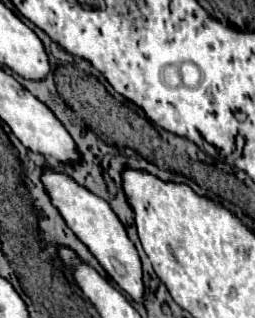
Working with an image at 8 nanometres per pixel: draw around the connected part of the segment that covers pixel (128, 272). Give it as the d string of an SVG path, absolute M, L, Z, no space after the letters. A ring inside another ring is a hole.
M43 167L41 183L45 185L45 191L49 193L53 207L61 213L67 227L87 245L87 249L95 255L95 259L101 263L101 267L109 273L109 277L127 291L135 301L141 301L143 297L143 281L141 281L141 261L139 255L129 241L125 227L109 207L109 203L97 195L93 195L89 189L79 185L69 175L55 171L51 167Z

